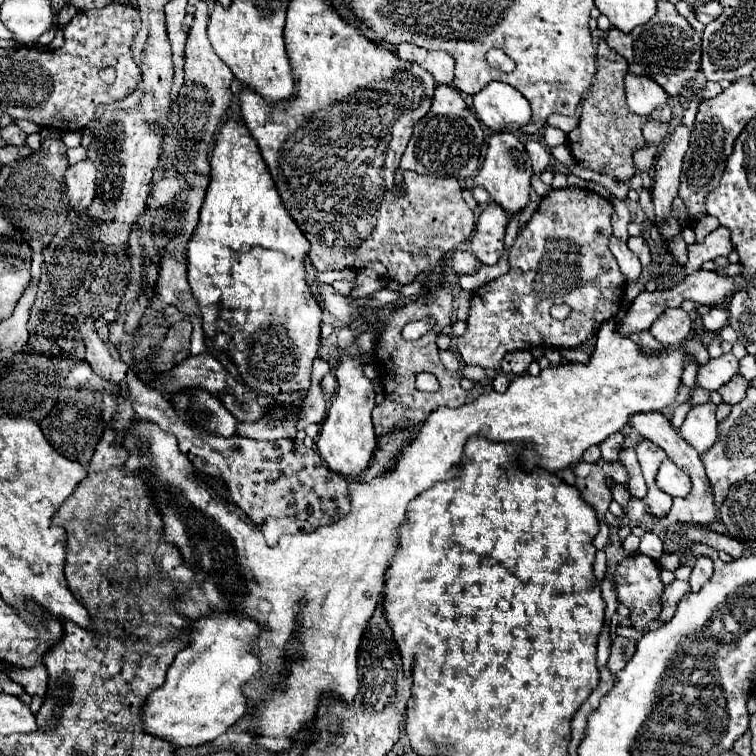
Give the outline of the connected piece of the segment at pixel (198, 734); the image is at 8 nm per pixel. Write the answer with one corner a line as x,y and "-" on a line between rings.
229,613
199,619
187,647
175,655
165,683
145,699
143,731
173,747
197,747
223,735
247,709
241,685
261,667
251,649
261,631
253,619

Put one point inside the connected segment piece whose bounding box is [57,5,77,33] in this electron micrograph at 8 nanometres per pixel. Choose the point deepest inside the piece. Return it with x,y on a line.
66,14

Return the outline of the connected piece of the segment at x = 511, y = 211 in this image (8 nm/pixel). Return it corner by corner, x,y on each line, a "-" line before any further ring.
503,131
493,133
489,139
489,151
485,155
483,167
473,181
477,185
483,185
489,191
491,201
501,205
509,217
515,217
529,203
531,177
533,177
531,161
529,161
529,155
525,153
523,143
513,133
503,133

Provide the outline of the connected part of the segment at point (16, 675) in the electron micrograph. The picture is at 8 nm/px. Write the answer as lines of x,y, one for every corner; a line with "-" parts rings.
37,661
37,665
33,665
31,669
21,669
21,667
7,667
5,669
7,675
17,681
19,685
25,687
25,691
31,695
31,713
37,713
37,709
43,703
43,695
47,689
47,669
41,661

